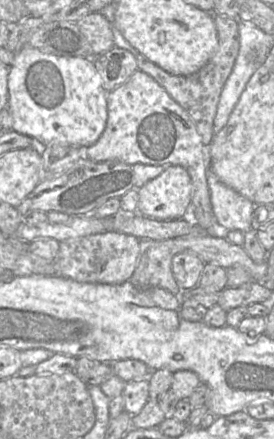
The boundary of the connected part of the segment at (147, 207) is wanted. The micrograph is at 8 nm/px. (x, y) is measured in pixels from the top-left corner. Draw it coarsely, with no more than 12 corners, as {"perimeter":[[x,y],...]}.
{"perimeter":[[168,166],[139,188],[138,214],[183,219],[190,175]]}

